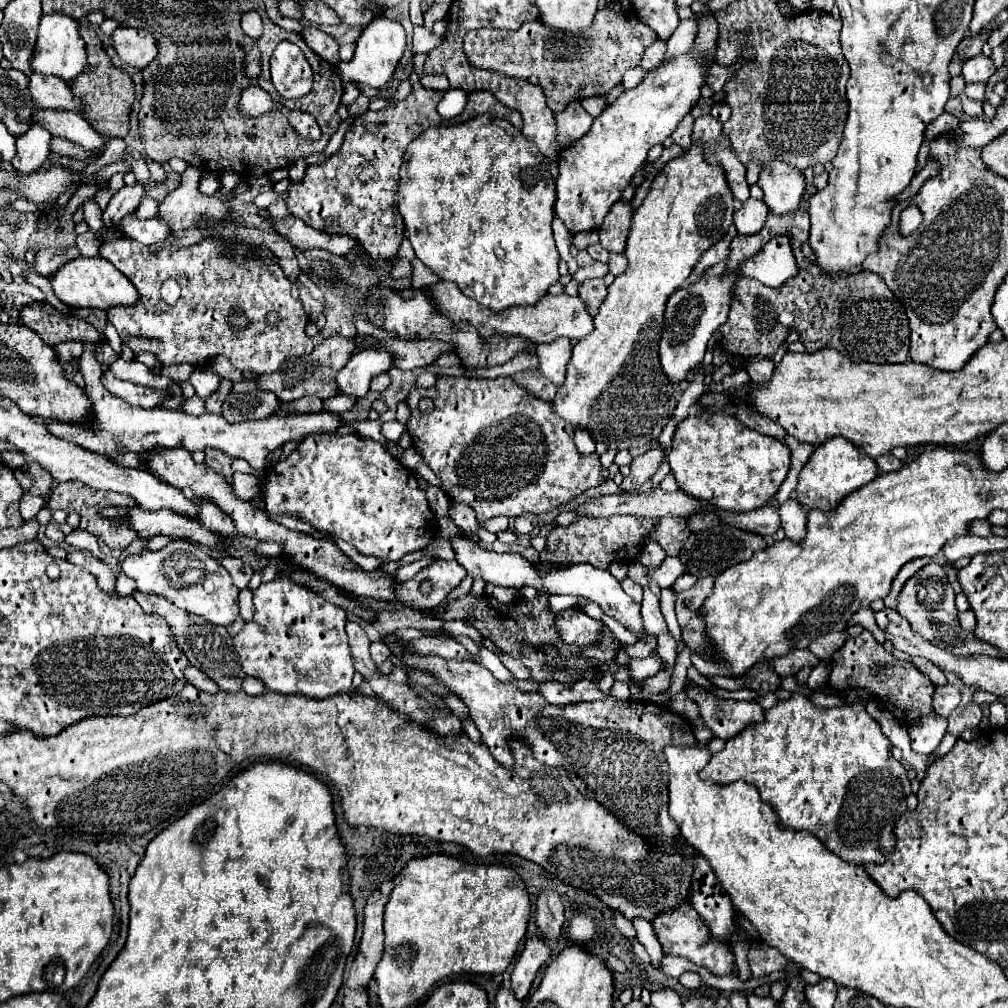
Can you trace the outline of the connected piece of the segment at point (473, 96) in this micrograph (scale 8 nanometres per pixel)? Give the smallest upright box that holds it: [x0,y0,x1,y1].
[453,89,523,129]

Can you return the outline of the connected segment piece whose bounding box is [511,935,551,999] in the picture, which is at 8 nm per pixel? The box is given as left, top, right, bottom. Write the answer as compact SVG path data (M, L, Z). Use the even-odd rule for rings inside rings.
M527 937L525 949L521 951L513 971L511 971L511 987L519 999L525 999L531 983L539 971L539 967L549 959L551 947L543 941L543 937Z

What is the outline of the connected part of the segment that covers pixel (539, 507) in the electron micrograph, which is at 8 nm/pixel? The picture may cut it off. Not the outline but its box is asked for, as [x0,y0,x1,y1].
[407,375,603,521]

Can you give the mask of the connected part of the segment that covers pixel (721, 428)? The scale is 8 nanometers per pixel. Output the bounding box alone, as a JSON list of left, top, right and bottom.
[667,411,789,513]

